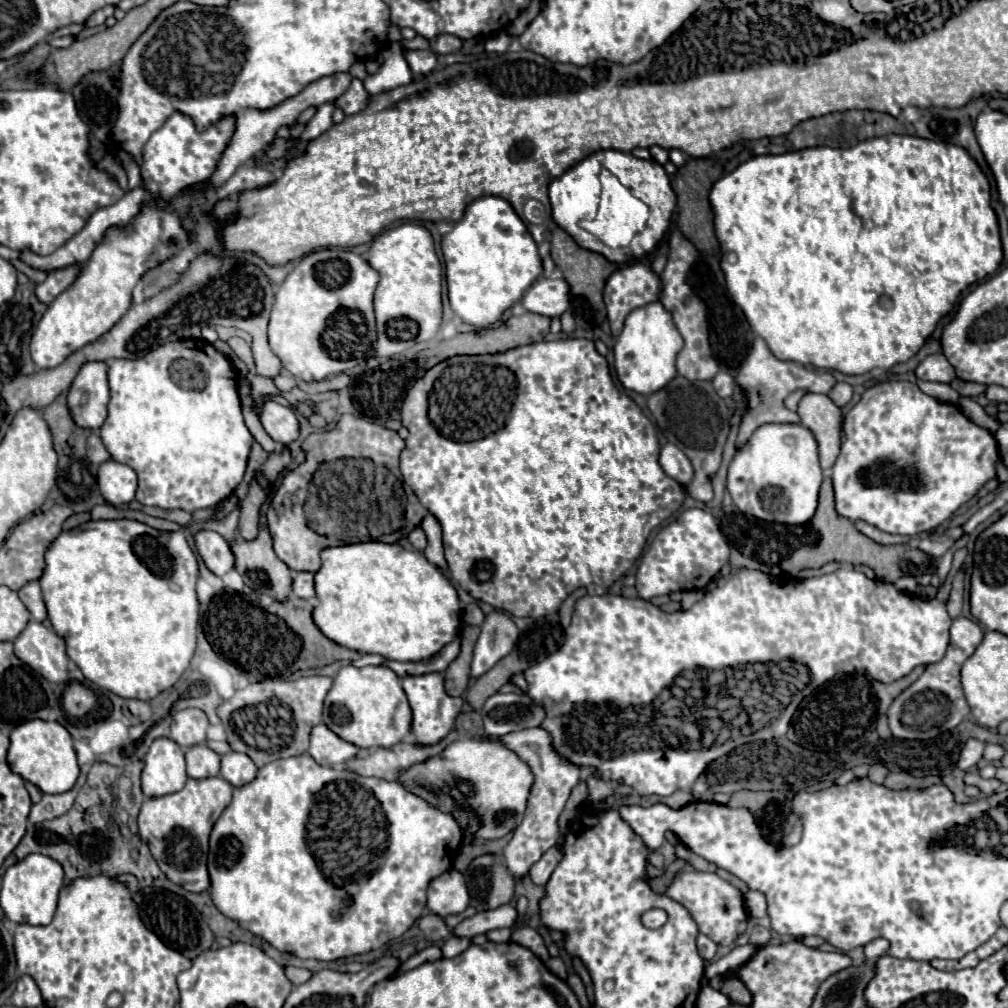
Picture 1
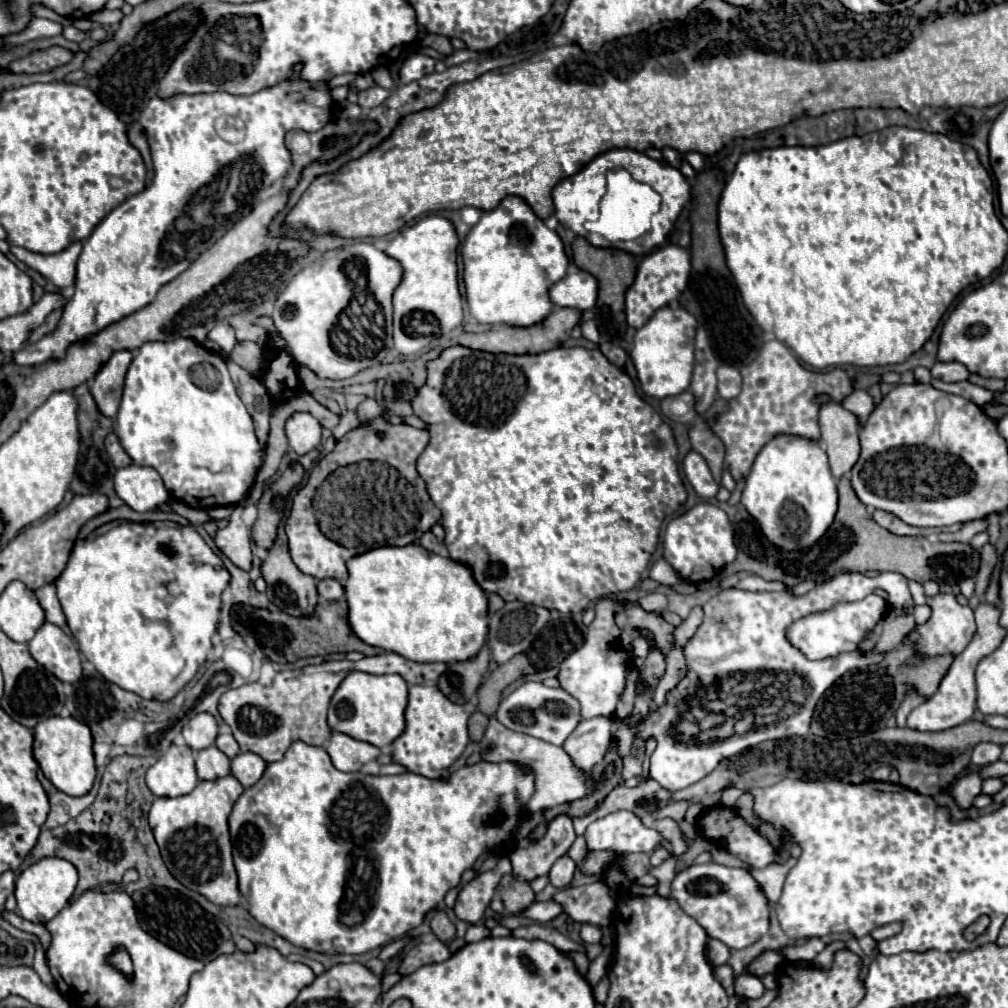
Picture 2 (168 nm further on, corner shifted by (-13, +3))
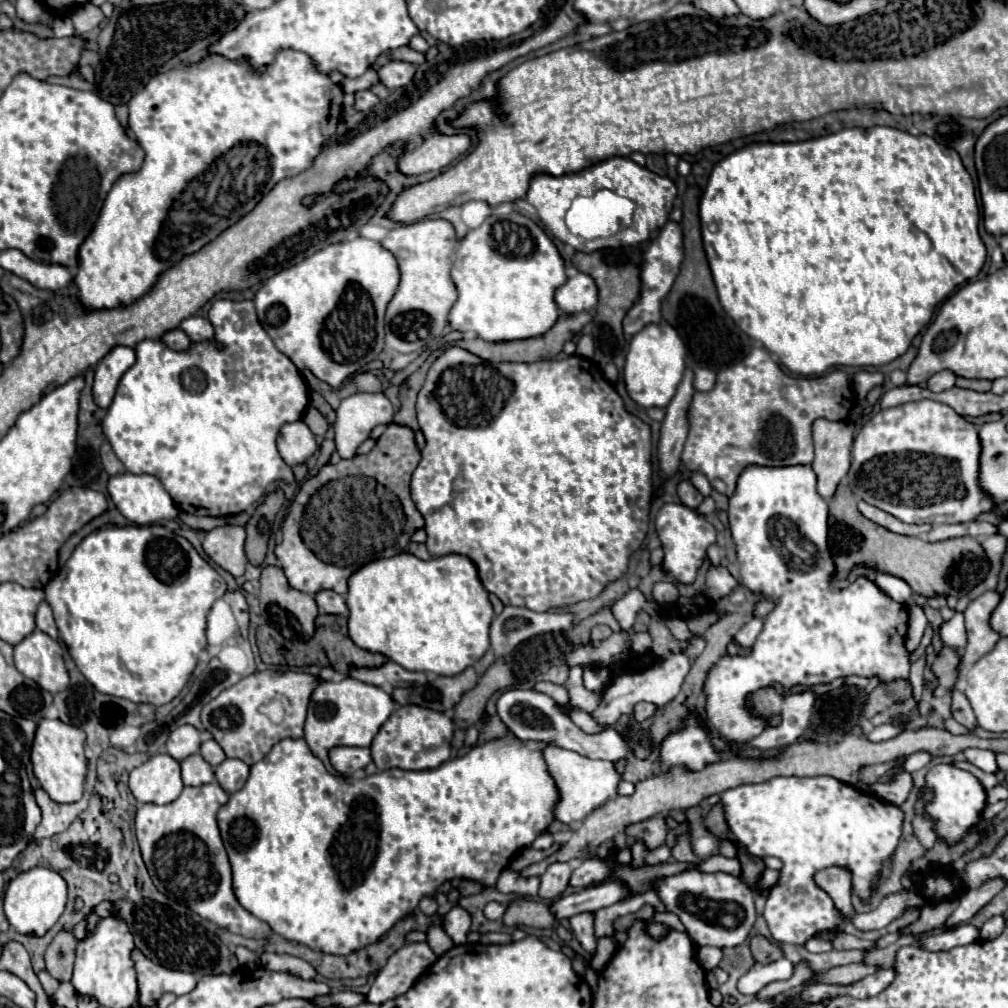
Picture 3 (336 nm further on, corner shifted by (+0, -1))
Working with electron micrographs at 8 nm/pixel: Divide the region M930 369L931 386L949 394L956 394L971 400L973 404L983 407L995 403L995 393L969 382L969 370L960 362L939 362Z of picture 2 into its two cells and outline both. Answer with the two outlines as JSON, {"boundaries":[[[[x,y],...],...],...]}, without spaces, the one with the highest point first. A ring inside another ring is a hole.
{"boundaries":[[[[939,362],[930,369],[932,378],[939,379],[942,382],[954,383],[963,382],[969,379],[969,370],[960,362]]],[[[932,378],[930,380],[930,384],[936,390],[942,390],[943,392],[949,394],[956,394],[957,396],[965,397],[968,400],[971,400],[973,404],[980,407],[983,407],[986,404],[996,404],[995,393],[991,390],[982,388],[982,386],[972,384],[972,382],[969,382],[968,380],[964,380],[963,382],[948,383]]]]}

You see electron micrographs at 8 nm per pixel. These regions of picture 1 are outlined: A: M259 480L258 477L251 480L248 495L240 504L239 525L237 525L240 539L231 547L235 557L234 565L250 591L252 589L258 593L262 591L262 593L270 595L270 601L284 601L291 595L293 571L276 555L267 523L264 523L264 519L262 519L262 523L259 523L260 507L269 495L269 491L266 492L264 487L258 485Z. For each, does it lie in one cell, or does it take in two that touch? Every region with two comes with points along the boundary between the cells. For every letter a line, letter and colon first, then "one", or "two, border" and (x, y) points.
A: two, border (259, 523), (258, 530), (253, 538), (240, 539)

